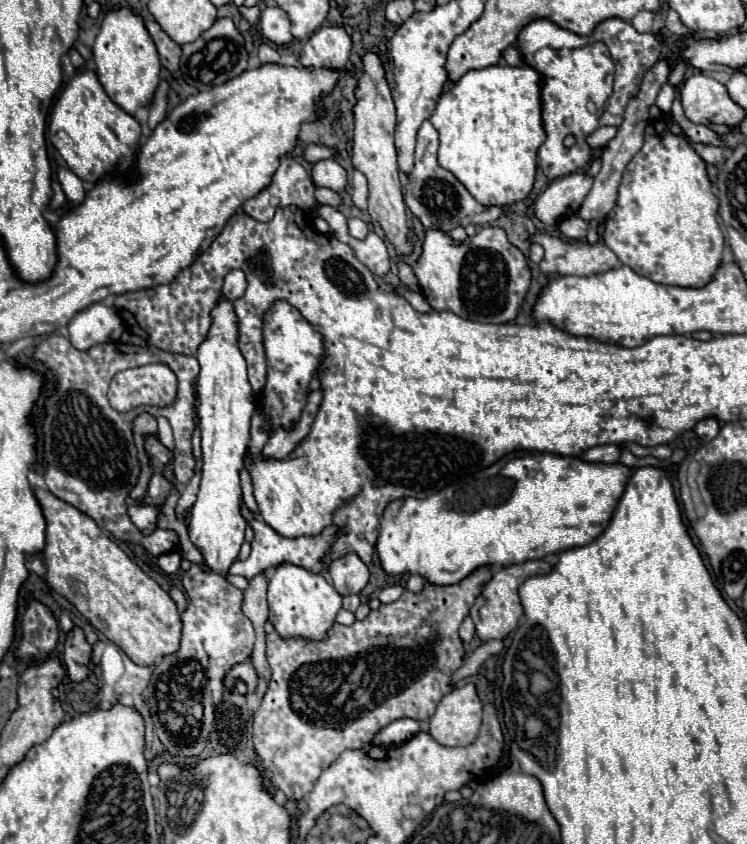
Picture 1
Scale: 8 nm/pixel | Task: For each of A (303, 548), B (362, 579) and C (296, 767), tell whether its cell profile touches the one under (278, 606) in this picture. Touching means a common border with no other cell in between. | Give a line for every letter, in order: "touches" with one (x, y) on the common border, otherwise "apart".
A: touches (292, 564)
B: touches (335, 589)
C: touches (303, 638)

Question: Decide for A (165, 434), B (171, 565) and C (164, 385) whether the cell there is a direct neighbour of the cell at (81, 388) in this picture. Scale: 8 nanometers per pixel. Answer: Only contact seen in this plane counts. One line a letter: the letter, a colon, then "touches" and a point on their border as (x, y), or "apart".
A: touches (171, 428)
B: touches (166, 552)
C: touches (142, 405)

